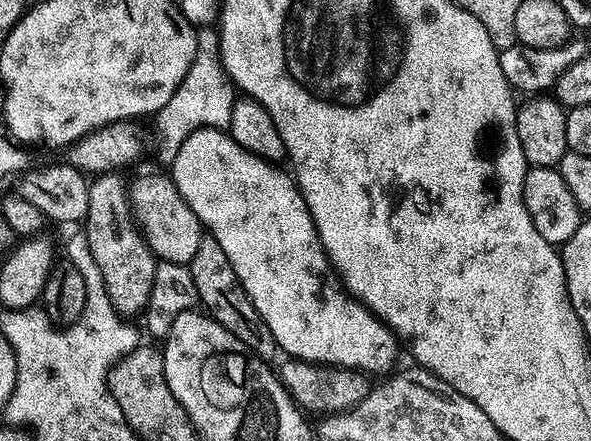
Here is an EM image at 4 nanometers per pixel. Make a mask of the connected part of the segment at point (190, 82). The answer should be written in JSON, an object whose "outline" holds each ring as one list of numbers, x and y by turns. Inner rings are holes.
{"outline":[[202,25,197,28,198,48,196,57,176,93,156,113,158,119,158,155,164,162,170,163,178,155,178,150,187,146,190,136,201,127,226,129,236,102,236,88,230,81,230,74,224,69,222,57,218,54,219,32,213,26]]}

